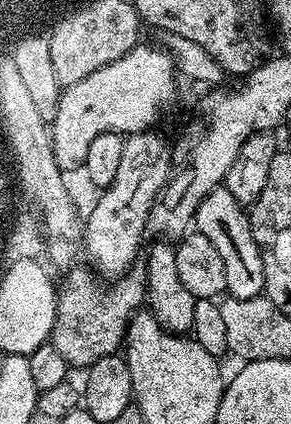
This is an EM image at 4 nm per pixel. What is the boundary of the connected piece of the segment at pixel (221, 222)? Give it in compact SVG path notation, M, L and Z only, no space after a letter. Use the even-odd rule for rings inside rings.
M223 186L214 189L198 206L194 221L195 231L206 234L214 250L222 257L222 267L226 270L226 292L234 298L254 298L264 290L264 267L258 242L254 242L252 224L248 221L245 205L239 204Z

